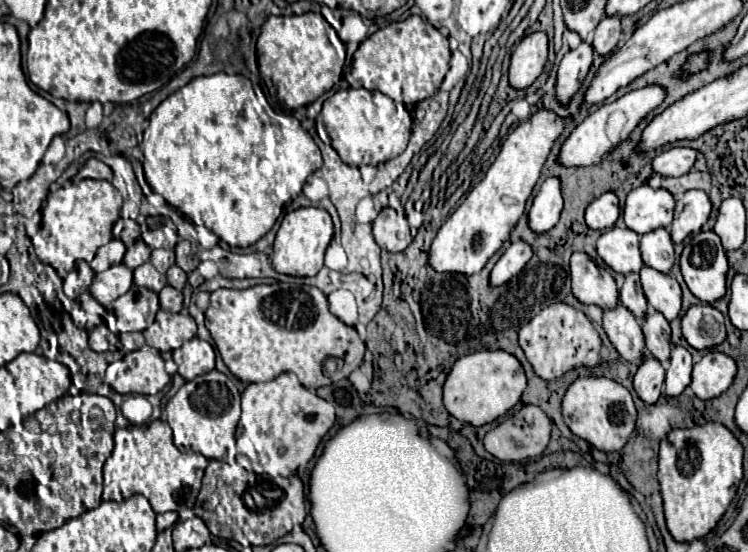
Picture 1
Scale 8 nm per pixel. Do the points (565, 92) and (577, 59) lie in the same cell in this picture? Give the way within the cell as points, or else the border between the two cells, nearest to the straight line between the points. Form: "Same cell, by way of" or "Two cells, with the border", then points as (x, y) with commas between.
Same cell, by way of (571, 76)

